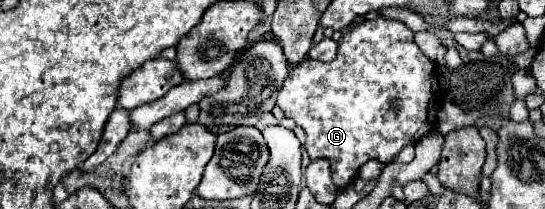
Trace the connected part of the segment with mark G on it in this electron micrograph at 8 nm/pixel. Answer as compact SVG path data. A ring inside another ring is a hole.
M364 20L354 28L346 30L340 38L338 56L332 62L302 60L290 68L284 86L278 94L278 106L306 132L306 152L312 160L328 158L332 166L332 180L338 188L346 188L354 172L368 160L388 162L406 144L418 142L422 136L436 128L436 112L440 100L440 88L436 80L436 64L414 44L412 30L408 30L400 20ZM398 100L400 110L394 112L390 102Z

